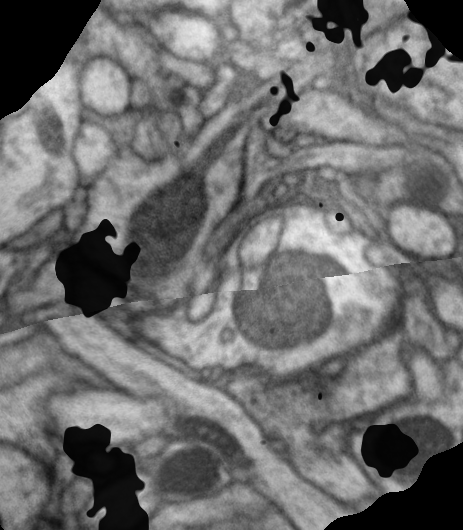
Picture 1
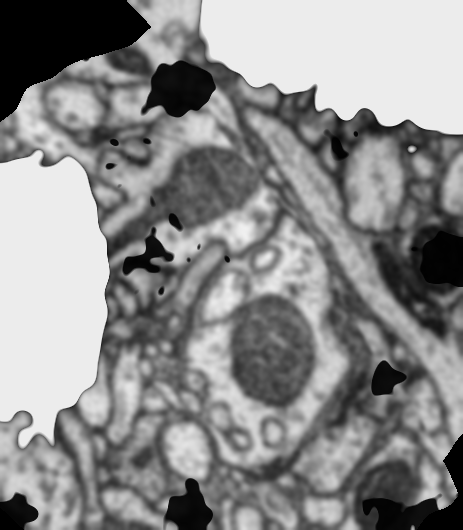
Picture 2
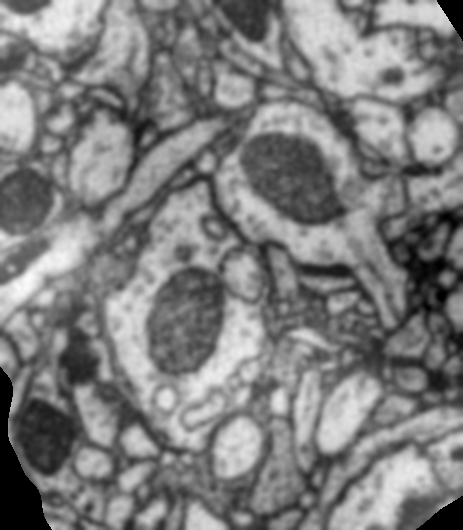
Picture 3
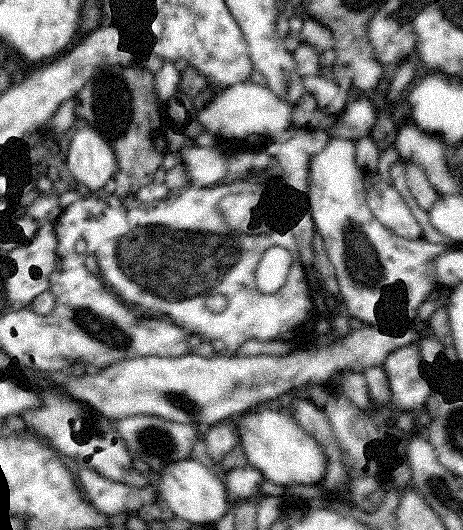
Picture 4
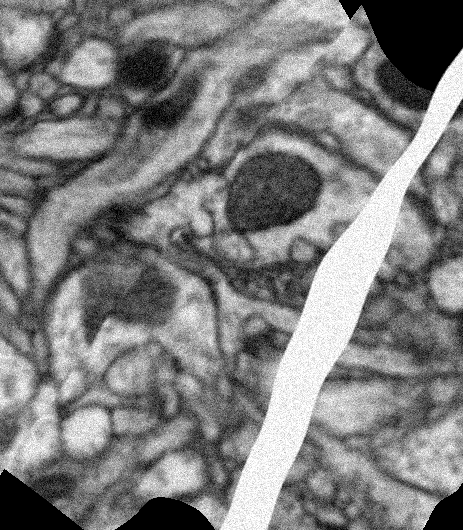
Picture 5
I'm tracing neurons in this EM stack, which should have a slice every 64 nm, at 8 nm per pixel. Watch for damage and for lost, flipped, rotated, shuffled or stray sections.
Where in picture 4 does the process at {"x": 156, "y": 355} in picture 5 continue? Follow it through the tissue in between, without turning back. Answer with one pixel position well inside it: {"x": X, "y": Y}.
{"x": 389, "y": 207}

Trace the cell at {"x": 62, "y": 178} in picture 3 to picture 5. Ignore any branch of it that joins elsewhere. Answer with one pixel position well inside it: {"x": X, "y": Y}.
{"x": 110, "y": 108}

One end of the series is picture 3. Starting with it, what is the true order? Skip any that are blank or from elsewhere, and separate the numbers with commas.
3, 2, 1, 5, 4

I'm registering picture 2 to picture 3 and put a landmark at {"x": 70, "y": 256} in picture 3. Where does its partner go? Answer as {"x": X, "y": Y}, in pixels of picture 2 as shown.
{"x": 378, "y": 296}

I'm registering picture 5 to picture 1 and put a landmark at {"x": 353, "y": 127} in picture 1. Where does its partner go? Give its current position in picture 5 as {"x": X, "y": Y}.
{"x": 405, "y": 392}

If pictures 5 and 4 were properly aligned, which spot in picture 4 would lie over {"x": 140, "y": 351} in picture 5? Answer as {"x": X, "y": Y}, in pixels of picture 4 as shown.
{"x": 380, "y": 216}

